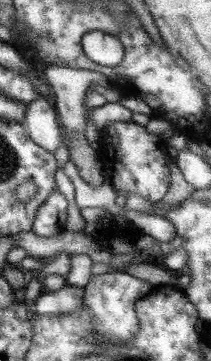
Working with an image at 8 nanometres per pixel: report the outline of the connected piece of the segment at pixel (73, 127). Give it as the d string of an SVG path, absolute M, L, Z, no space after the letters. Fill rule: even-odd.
M49 63L44 68L44 82L52 90L54 96L54 106L58 112L58 118L66 133L82 133L85 125L85 106L83 106L84 92L88 90L90 84L98 84L105 88L110 88L108 79L98 72L89 70L80 70Z

